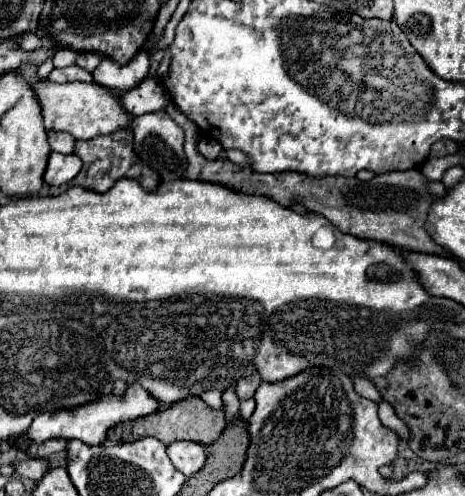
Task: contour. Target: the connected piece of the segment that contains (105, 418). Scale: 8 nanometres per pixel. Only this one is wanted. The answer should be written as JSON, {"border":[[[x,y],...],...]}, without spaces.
{"border":[[[129,385],[127,393],[123,397],[115,397],[115,395],[105,395],[95,403],[89,405],[81,405],[79,409],[63,409],[57,413],[41,413],[39,417],[35,417],[35,421],[31,423],[31,427],[27,429],[27,439],[33,443],[43,443],[49,439],[79,439],[87,445],[99,445],[105,441],[107,429],[121,423],[121,421],[129,421],[129,419],[137,419],[137,417],[145,417],[153,411],[159,409],[159,401],[155,401],[141,385]]]}

